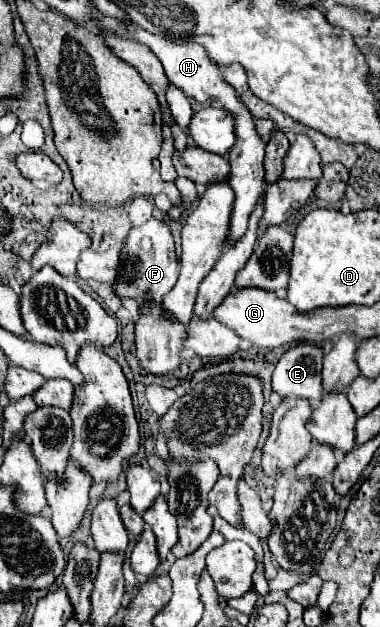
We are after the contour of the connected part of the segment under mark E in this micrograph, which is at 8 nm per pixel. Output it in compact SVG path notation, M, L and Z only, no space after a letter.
M299 344L289 348L277 362L273 372L273 390L279 396L297 396L305 400L321 398L321 364L323 352L315 344Z

